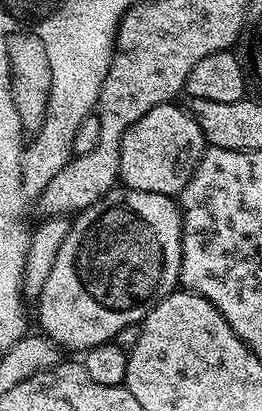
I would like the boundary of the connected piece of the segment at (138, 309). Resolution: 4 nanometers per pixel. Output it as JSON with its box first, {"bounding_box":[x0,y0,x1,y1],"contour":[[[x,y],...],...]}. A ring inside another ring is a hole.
{"bounding_box":[35,185,181,353],"contour":[[[118,185],[70,222],[59,257],[55,257],[55,266],[35,303],[40,330],[66,352],[84,353],[95,345],[116,340],[119,329],[140,323],[163,297],[174,291],[180,278],[181,209],[178,200],[171,195],[143,193]]]}

